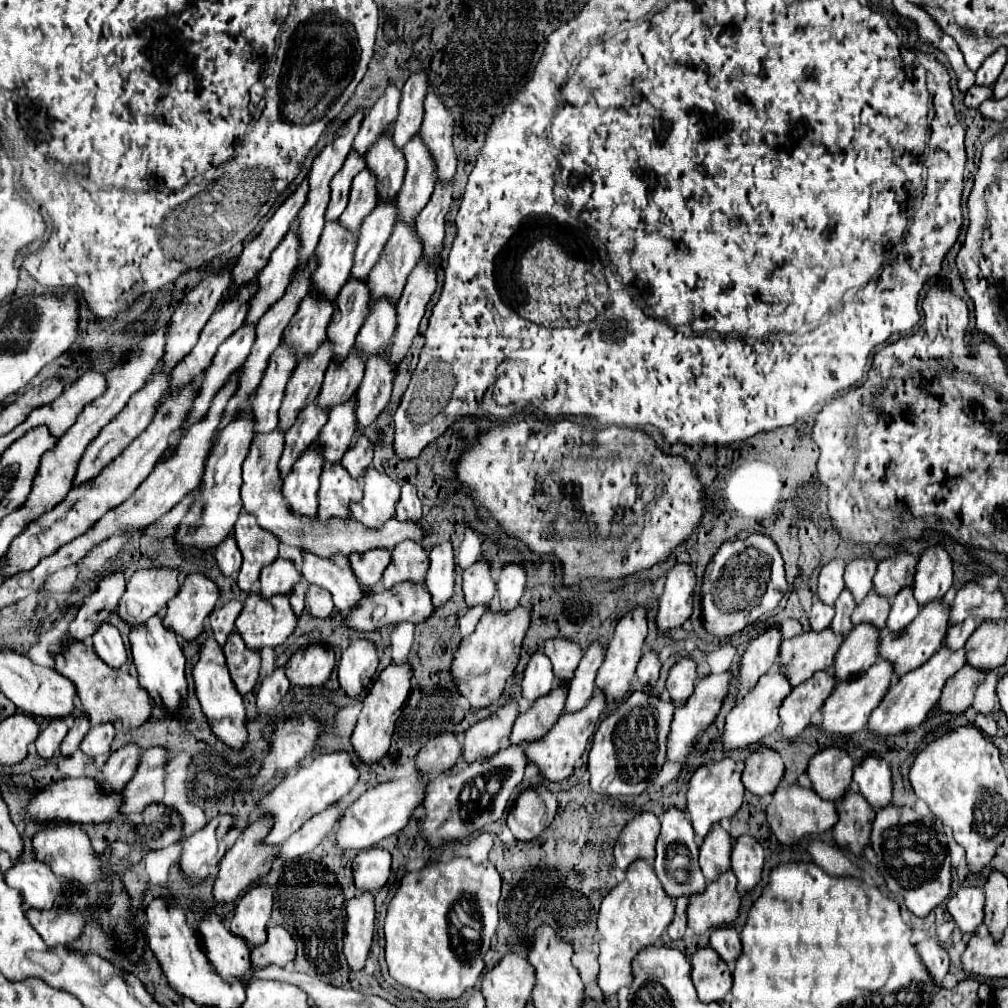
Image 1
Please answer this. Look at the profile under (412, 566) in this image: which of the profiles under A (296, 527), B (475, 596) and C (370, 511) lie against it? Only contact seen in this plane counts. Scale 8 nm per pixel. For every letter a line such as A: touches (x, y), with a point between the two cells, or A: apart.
A: touches (401, 541)
B: apart
C: apart

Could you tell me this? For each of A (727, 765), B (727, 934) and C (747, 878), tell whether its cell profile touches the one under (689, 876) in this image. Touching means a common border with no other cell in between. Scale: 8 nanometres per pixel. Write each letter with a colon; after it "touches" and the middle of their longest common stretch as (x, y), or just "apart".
A: touches (691, 825)
B: apart
C: apart

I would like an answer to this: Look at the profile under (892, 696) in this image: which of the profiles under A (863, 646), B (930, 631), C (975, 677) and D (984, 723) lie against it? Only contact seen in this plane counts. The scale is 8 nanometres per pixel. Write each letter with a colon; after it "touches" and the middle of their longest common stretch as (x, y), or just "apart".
A: apart
B: touches (923, 663)
C: touches (945, 683)
D: apart

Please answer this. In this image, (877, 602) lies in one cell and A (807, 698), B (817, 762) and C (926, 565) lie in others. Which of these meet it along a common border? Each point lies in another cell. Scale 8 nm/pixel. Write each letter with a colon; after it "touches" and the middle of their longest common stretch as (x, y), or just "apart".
A: apart
B: apart
C: apart

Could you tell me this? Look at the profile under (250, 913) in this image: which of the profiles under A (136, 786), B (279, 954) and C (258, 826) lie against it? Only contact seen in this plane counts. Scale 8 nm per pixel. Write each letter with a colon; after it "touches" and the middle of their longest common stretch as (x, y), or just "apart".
A: apart
B: touches (265, 939)
C: touches (247, 888)

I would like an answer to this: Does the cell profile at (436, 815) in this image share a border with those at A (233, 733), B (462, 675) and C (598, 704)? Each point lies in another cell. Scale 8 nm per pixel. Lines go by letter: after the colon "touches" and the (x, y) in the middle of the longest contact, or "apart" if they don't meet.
A: apart
B: apart
C: touches (525, 754)

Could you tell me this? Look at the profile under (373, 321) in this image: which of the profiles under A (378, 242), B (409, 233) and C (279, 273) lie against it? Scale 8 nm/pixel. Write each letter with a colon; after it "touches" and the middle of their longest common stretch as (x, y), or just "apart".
A: apart
B: touches (386, 299)
C: apart

